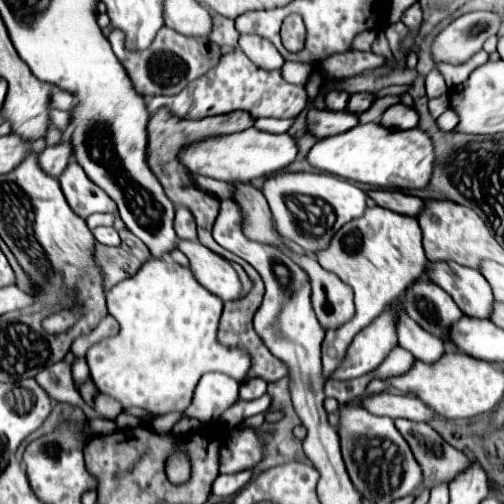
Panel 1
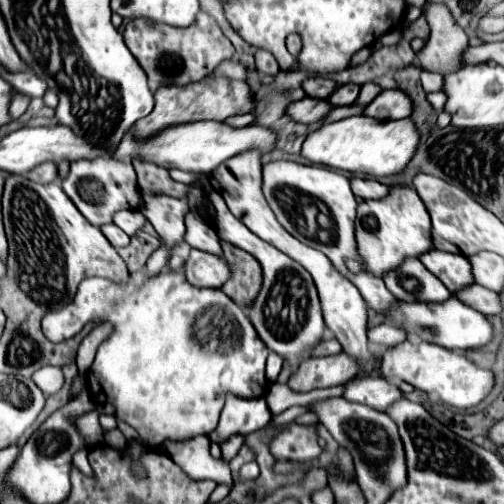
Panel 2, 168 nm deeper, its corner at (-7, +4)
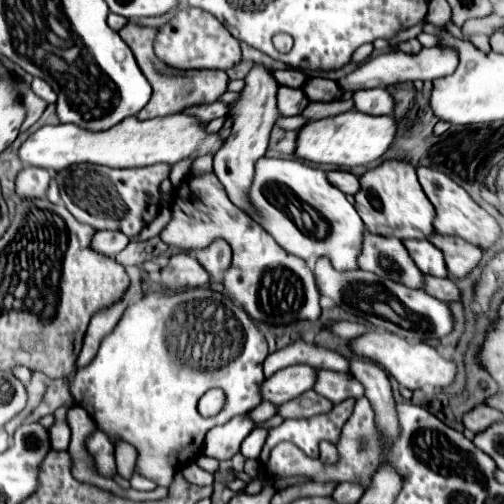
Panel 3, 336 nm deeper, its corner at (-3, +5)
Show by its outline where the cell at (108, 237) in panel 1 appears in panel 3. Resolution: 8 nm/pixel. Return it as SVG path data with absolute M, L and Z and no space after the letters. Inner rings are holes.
M100 230L92 238L92 248L98 250L100 254L104 254L104 256L114 258L120 250L124 250L128 246L128 242L130 242L130 238L124 236L120 230L116 230L116 232Z

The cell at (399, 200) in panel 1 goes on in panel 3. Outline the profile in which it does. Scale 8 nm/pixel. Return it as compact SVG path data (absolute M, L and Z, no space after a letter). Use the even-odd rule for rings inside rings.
M330 170L326 176L328 176L328 182L332 182L332 186L342 190L344 194L356 194L360 190L360 182L352 172Z

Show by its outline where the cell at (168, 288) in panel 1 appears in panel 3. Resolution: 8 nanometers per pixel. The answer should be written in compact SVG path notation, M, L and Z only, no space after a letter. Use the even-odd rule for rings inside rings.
M194 288L194 290L186 290L186 292L166 292L166 294L164 294L164 292L158 292L158 294L154 292L154 294L142 296L136 304L132 304L130 308L124 310L124 314L122 314L118 326L116 326L108 336L104 336L104 340L102 340L102 344L100 344L98 354L94 356L94 360L92 360L88 366L76 370L76 374L74 374L74 376L70 378L70 382L68 382L68 388L70 388L70 394L72 394L74 404L80 406L80 408L84 408L84 410L88 412L88 416L92 418L92 422L96 424L98 430L104 430L104 434L108 434L108 438L112 438L114 444L116 444L118 440L122 440L122 442L128 442L128 444L132 444L132 446L136 448L138 458L136 458L134 470L136 470L140 476L144 476L144 478L156 482L158 486L166 486L166 488L168 488L168 486L172 484L172 478L174 478L176 470L180 470L180 468L184 468L186 464L192 464L192 462L198 460L196 454L202 452L202 442L204 442L204 436L206 436L206 432L208 432L210 428L222 426L224 422L232 420L234 416L248 414L252 408L256 408L256 406L262 402L262 398L260 398L260 384L262 384L262 380L264 380L262 362L264 362L266 356L268 356L268 344L266 344L264 336L260 334L260 330L258 330L258 328L254 326L254 322L248 318L248 314L244 312L244 308L240 308L238 304L234 304L234 302L232 302L230 298L226 298L224 294L214 292L214 290L210 290L210 288ZM210 388L224 388L224 392L226 392L226 408L224 408L218 416L214 416L214 418L202 418L202 416L198 414L198 410L196 410L196 404L198 404L200 396L202 396L206 390L210 390Z

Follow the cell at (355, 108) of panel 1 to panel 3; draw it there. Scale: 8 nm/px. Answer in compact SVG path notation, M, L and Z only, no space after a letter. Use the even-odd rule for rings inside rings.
M308 78L306 86L302 86L302 92L312 102L332 102L342 96L340 86L328 78Z

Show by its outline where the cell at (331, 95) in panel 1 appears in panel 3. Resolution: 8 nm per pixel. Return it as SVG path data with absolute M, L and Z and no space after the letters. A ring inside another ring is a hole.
M286 68L286 70L272 70L272 78L276 78L276 82L278 82L280 86L302 88L308 76L306 76L304 72L300 72L300 70L292 70L292 68Z

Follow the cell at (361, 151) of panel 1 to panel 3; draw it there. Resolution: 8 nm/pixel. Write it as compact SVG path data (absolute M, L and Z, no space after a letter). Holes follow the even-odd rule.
M348 110L344 114L328 116L322 120L306 122L298 130L296 158L316 162L316 164L336 164L336 166L360 166L380 158L392 144L396 134L396 122L392 116L370 116L358 110Z

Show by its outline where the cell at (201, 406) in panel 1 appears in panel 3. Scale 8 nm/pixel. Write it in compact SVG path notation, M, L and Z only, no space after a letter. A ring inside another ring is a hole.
M244 414L232 418L224 426L216 426L206 434L204 440L204 454L216 460L228 460L238 454L242 440L252 432L254 422Z

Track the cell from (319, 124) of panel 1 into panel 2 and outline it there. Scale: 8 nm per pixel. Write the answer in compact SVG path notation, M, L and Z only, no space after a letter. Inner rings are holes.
M306 97L302 101L294 101L288 107L288 115L304 125L312 125L312 123L324 123L324 119L328 117L328 113L332 111L332 103L326 103L322 99L312 99Z

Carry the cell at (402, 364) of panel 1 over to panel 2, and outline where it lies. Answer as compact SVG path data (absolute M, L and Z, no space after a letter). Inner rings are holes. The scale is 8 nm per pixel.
M382 323L368 331L368 339L380 339L380 345L384 349L392 349L392 347L400 345L402 341L406 341L406 331L392 323Z

